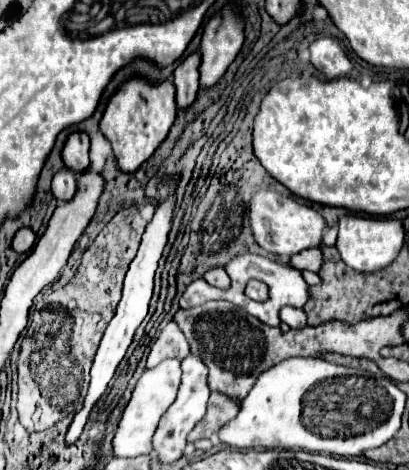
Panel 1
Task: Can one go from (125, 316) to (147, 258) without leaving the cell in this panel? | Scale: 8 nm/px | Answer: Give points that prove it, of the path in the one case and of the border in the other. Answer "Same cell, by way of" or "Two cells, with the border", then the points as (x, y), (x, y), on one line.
Same cell, by way of (136, 288)

